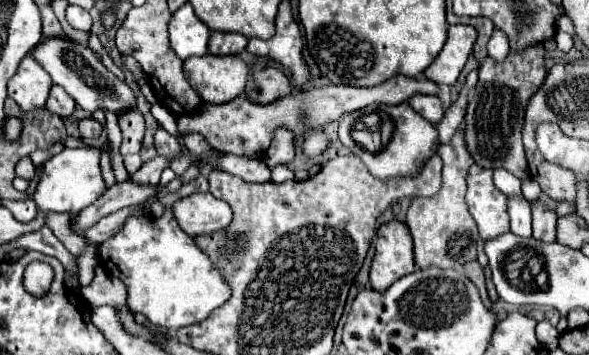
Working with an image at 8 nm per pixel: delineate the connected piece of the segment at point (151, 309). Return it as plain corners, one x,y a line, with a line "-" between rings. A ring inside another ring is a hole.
166,208
162,218
130,218
118,234
98,248
100,264
128,284
128,306
140,312
156,328
174,334
182,326
206,320
216,308
230,298
230,288
222,274
210,264
210,258
178,226
172,210

